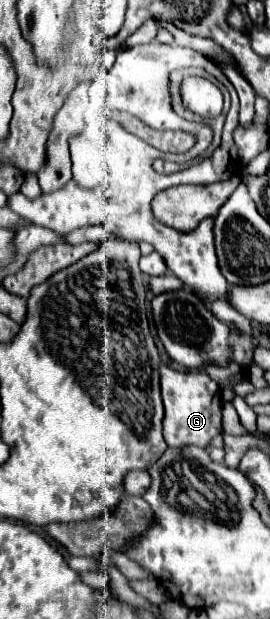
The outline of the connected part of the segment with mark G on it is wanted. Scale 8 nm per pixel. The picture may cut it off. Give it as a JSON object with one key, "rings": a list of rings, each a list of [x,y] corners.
{"rings":[[[162,365],[159,369],[161,396],[166,408],[164,416],[164,438],[170,448],[182,446],[200,446],[206,448],[216,434],[222,434],[222,390],[220,386],[204,372],[178,372]]]}

